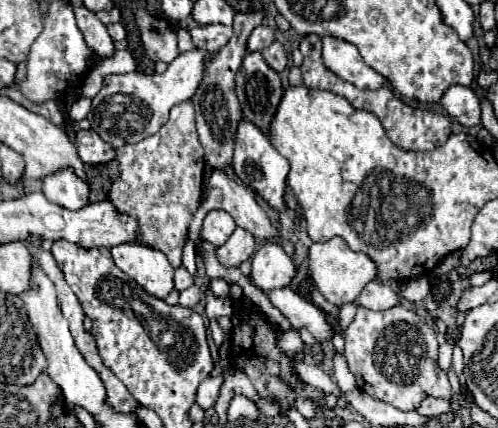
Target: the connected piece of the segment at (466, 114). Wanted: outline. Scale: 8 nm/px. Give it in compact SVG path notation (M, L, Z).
M463 84L449 86L441 98L441 104L447 110L447 114L457 118L457 122L463 126L475 126L477 122L481 122L479 96L469 86Z

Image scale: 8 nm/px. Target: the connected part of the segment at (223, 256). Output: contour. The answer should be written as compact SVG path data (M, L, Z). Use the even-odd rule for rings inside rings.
M237 228L225 244L217 248L217 260L225 268L239 268L241 262L249 260L251 254L255 252L255 238L251 232Z

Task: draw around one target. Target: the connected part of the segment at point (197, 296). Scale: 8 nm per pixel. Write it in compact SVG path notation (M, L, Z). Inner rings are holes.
M193 284L193 286L189 286L187 290L181 290L179 306L183 306L183 308L193 308L199 300L201 300L201 290Z

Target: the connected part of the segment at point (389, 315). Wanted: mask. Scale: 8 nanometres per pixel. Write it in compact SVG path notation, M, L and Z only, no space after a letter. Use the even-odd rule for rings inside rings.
M393 306L387 310L359 308L357 320L349 324L343 338L345 358L357 380L357 388L369 396L405 412L413 412L427 396L445 400L453 396L447 374L437 366L435 330L417 312L411 312L405 306Z

